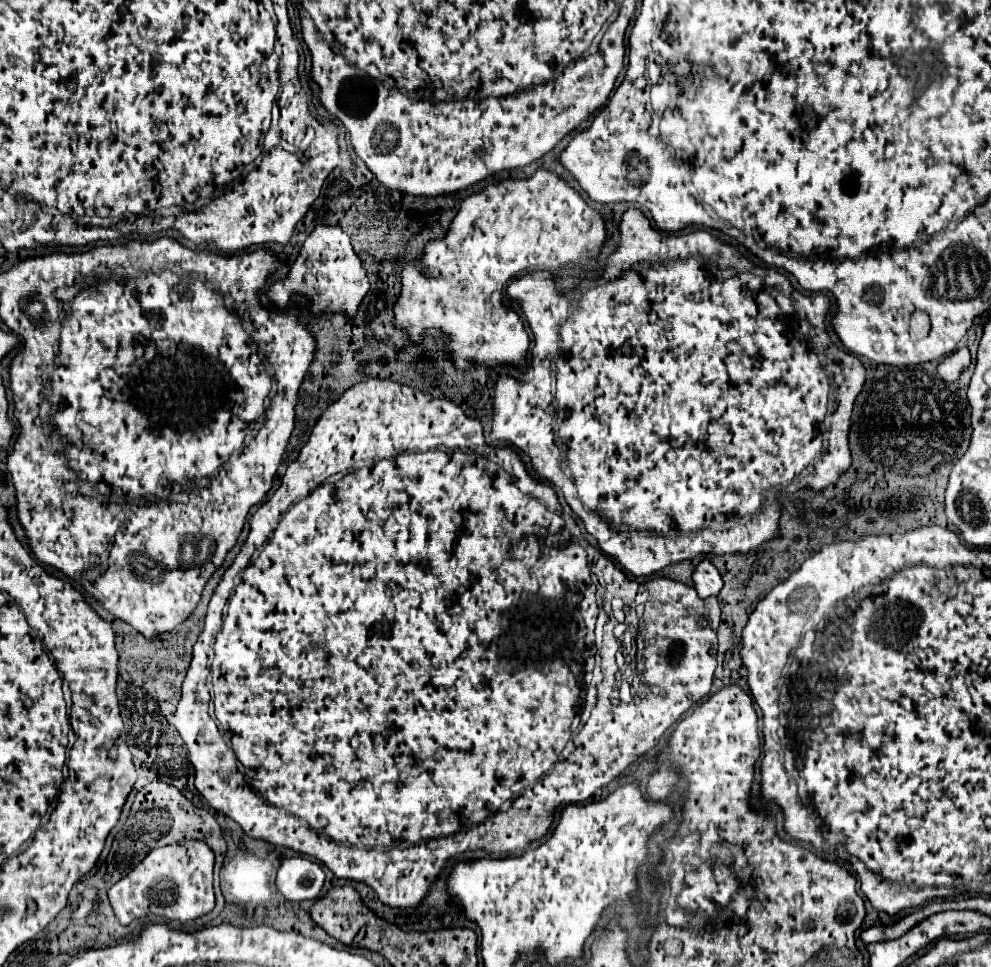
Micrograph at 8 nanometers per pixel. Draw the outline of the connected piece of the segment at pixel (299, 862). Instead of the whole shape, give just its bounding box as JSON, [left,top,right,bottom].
[275,856,323,902]

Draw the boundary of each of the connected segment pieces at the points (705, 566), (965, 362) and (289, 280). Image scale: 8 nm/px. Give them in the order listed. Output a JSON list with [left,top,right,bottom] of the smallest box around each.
[[693,560,723,598],[937,346,971,382],[267,224,369,318]]

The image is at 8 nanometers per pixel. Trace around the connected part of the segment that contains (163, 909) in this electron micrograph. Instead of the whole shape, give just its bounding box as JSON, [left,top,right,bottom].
[109,842,215,926]

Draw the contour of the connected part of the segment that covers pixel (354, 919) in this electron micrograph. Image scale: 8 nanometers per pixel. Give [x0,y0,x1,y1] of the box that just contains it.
[311,884,373,944]

